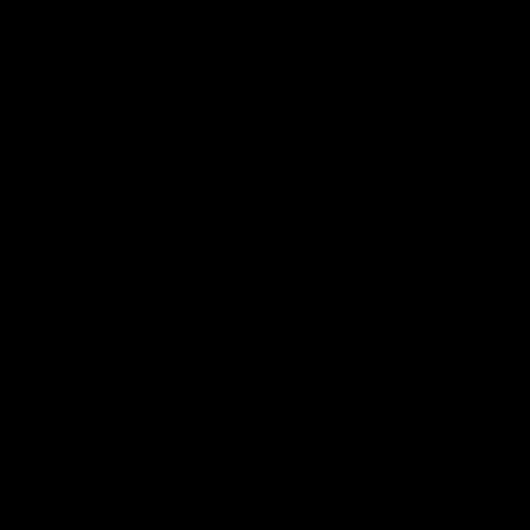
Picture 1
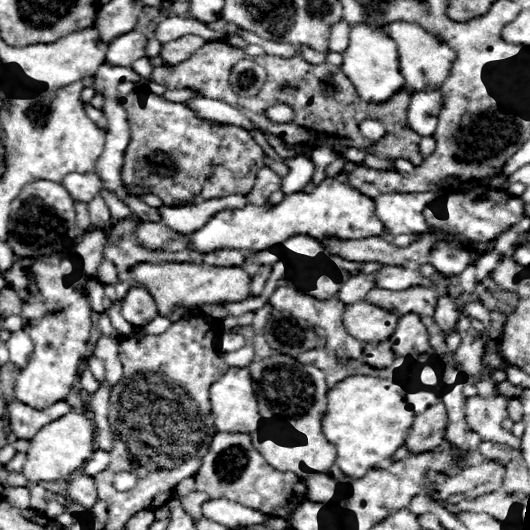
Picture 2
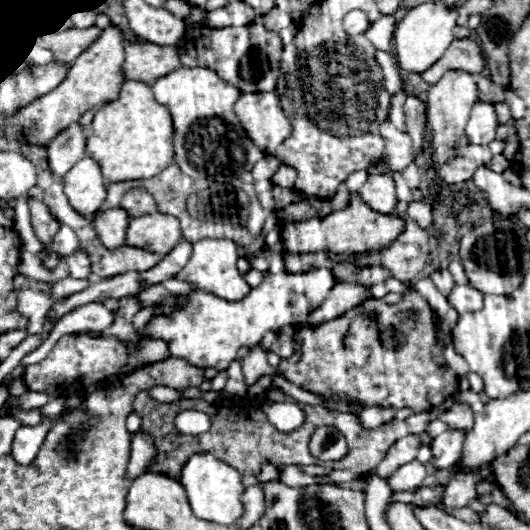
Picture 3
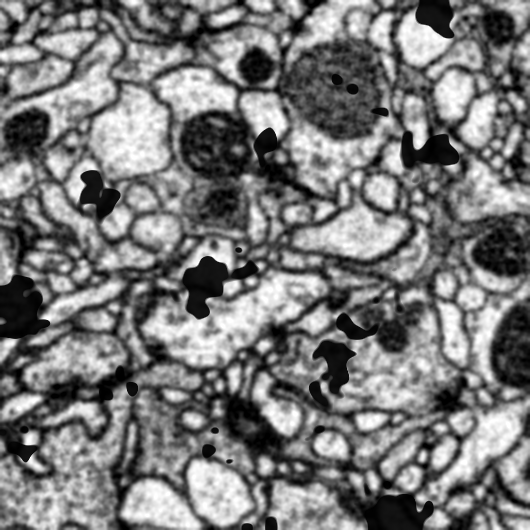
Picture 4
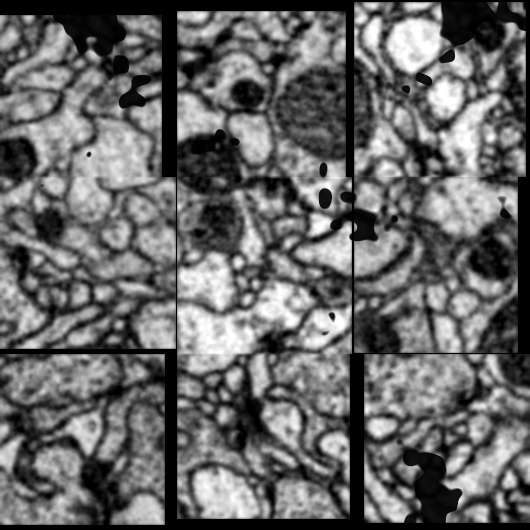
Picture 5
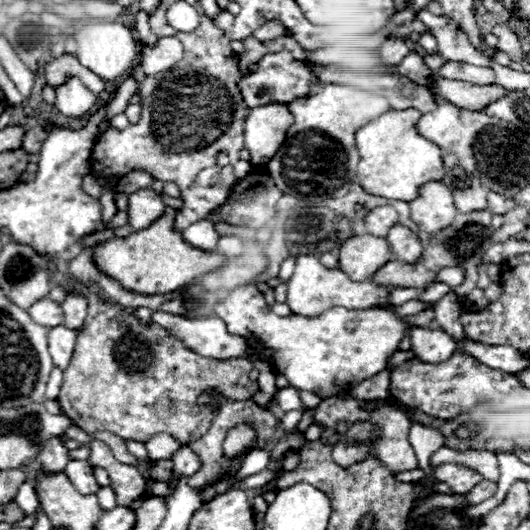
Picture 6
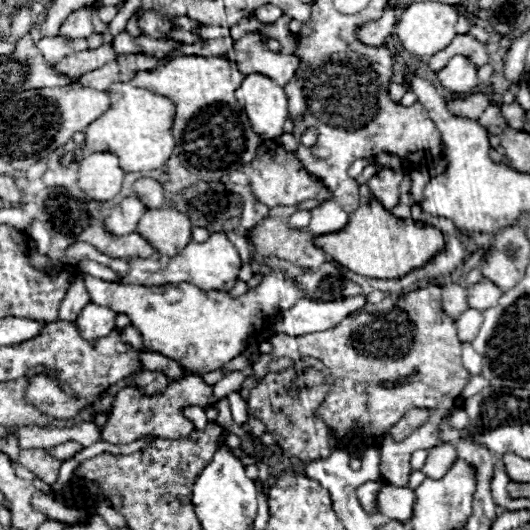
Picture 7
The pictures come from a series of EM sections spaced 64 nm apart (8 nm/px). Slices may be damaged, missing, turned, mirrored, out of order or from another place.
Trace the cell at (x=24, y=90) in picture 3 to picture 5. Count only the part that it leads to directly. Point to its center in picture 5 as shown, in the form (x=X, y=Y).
(x=21, y=106)

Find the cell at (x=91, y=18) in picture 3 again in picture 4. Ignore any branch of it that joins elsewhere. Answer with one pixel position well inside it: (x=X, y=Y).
(x=88, y=19)

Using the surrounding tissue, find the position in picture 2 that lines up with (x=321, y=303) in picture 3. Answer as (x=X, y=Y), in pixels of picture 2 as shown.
(x=220, y=215)

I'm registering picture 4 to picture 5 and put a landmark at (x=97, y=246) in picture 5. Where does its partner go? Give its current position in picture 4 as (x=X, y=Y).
(x=99, y=232)

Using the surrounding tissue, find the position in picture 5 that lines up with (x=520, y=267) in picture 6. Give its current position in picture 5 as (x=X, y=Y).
(x=5, y=255)

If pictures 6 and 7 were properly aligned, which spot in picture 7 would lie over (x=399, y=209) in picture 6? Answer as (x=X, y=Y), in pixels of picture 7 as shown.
(x=129, y=183)

